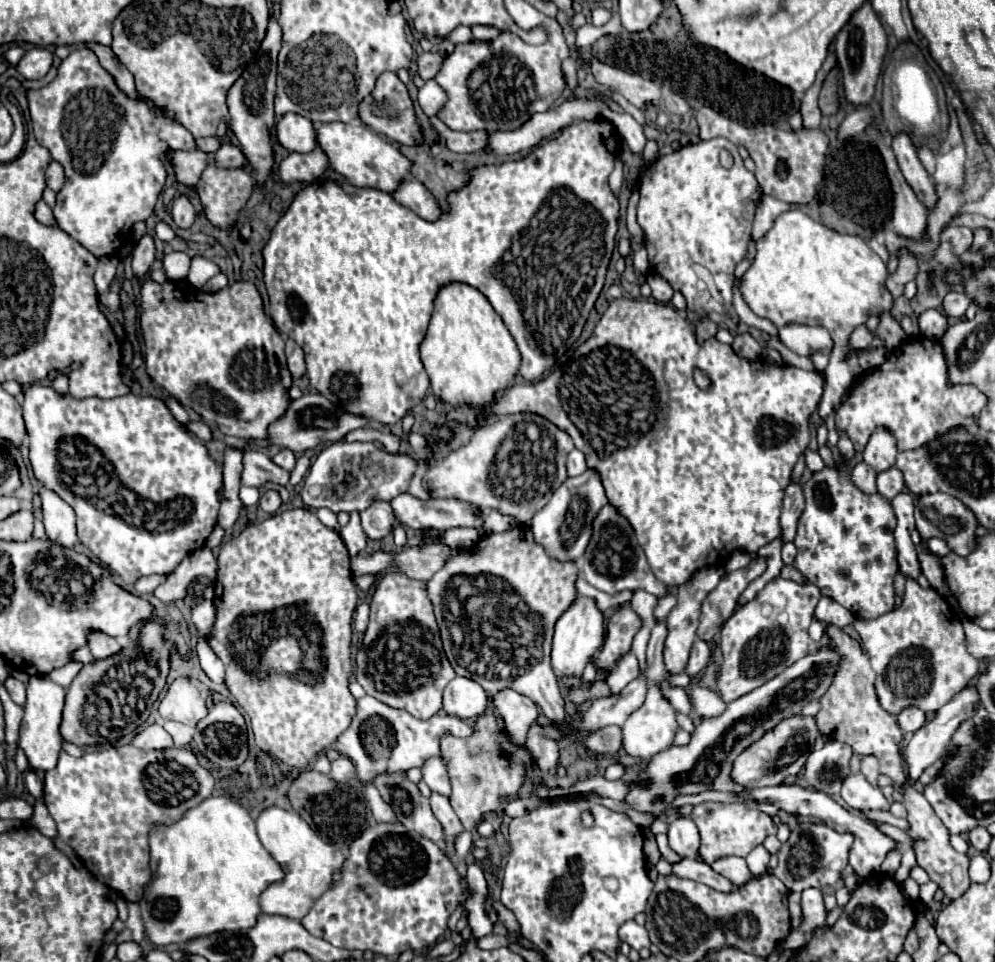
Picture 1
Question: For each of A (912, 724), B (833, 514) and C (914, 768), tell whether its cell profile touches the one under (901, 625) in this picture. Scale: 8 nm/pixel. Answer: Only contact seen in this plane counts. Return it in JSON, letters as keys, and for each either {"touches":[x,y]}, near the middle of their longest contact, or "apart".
{"A":{"touches":[915,707]},"B":{"touches":[876,617]},"C":{"touches":[950,699]}}

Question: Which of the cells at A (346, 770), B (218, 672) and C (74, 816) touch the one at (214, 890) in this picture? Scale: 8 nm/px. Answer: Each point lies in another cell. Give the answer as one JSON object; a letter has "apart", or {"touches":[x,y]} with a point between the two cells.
{"A":"apart","B":"apart","C":{"touches":[165,824]}}

